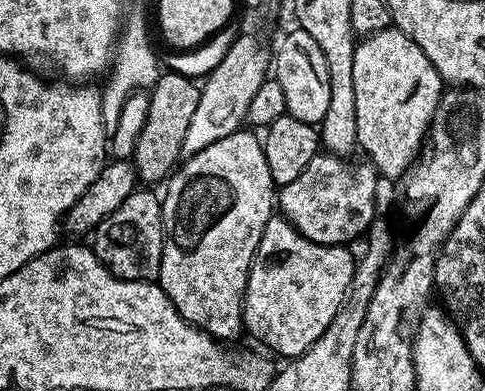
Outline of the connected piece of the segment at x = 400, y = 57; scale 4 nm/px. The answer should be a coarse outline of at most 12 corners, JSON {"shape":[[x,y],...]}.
{"shape":[[388,28],[353,56],[357,146],[384,179],[415,165],[443,77]]}

